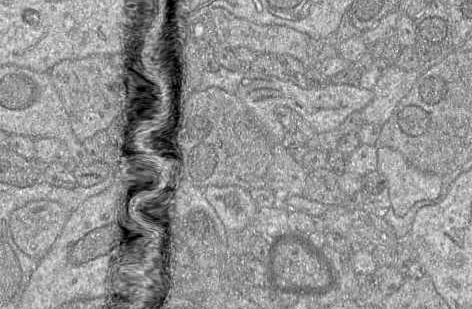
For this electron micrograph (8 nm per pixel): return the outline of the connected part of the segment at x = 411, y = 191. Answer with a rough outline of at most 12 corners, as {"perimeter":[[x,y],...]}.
{"perimeter":[[380,146],[378,169],[391,208],[404,216],[418,201],[434,200],[442,176],[412,166]]}

